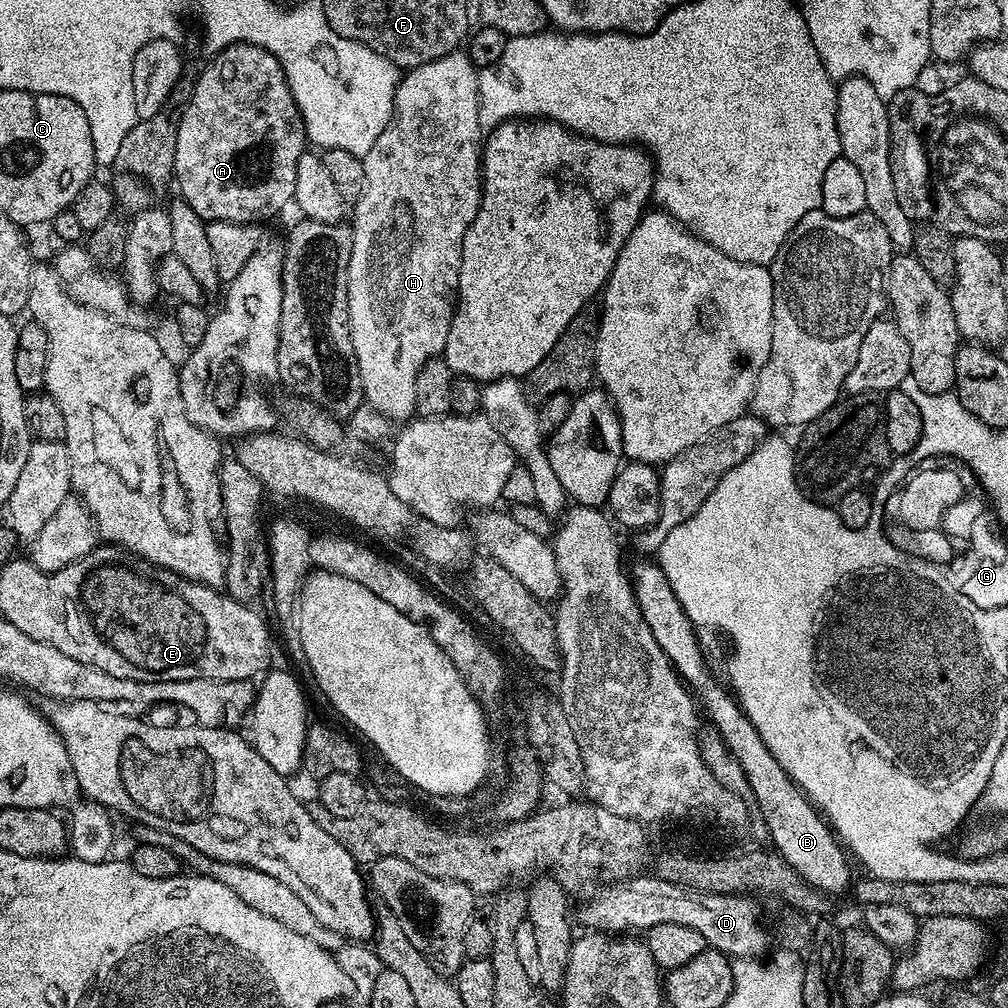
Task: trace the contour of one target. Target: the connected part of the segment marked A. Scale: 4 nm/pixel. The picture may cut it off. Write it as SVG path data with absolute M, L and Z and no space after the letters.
M232 44L229 48L224 48L221 52L215 53L211 59L212 64L205 66L204 73L200 77L195 77L192 96L183 105L185 106L184 113L179 113L177 141L174 143L174 160L170 168L173 173L176 172L176 184L180 187L179 195L188 203L190 210L194 210L194 214L198 214L205 222L221 220L235 224L259 225L260 220L268 220L271 216L278 215L287 204L293 203L296 163L306 150L304 120L300 117L300 111L296 108L294 94L290 90L286 74L282 70L278 58L274 58L274 54L270 54L270 50L253 44Z

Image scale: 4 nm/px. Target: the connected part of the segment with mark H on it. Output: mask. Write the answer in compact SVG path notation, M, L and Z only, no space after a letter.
M457 50L446 54L442 58L438 58L434 62L426 62L417 68L407 69L401 75L400 85L396 87L396 111L392 121L386 126L386 130L382 130L382 134L378 134L378 138L374 142L374 146L370 146L370 150L362 157L364 169L366 170L366 186L364 193L360 199L355 201L354 208L356 213L353 214L352 220L350 216L350 227L352 230L352 253L350 254L350 266L348 267L348 313L350 314L350 330L352 331L352 341L354 342L354 354L358 362L358 370L360 371L360 385L364 391L364 400L367 407L372 408L375 412L380 413L385 420L389 422L407 422L413 419L416 412L415 402L415 382L419 376L419 372L423 370L429 360L435 360L441 355L446 346L446 334L450 334L450 326L452 325L452 316L456 312L456 302L460 291L460 263L462 262L462 238L466 238L466 230L470 226L470 222L474 222L474 218L478 214L478 206L480 205L480 197L482 195L482 125L480 122L480 77L478 69L472 64L467 51Z

